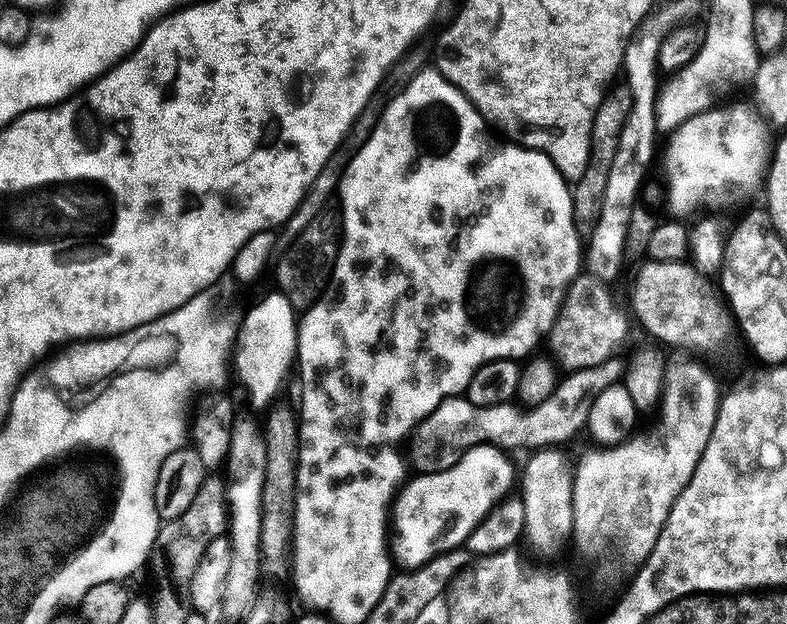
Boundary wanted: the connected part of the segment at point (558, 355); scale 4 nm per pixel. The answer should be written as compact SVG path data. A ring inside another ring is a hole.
M581 274L575 276L564 289L564 298L560 301L560 310L552 329L548 331L546 345L552 351L551 359L561 369L564 367L565 373L598 366L598 362L613 359L617 355L616 347L624 340L628 324L622 315L612 309L610 296L604 288L607 287L595 277Z

